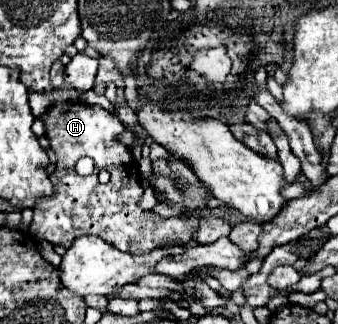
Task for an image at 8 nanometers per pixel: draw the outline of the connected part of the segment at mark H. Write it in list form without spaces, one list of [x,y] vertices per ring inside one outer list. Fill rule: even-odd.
[[[56,102],[46,110],[46,114],[40,116],[40,120],[44,122],[46,138],[56,154],[56,170],[50,174],[54,196],[44,196],[34,206],[34,220],[30,224],[30,234],[34,238],[68,248],[78,236],[96,234],[110,240],[122,252],[150,252],[162,244],[184,244],[192,240],[192,234],[198,230],[196,214],[182,218],[160,218],[154,212],[144,212],[136,206],[144,190],[140,186],[130,148],[116,140],[126,130],[118,116],[102,106]],[[82,156],[90,156],[94,160],[94,174],[78,176],[74,172],[74,164]],[[100,168],[110,172],[112,178],[108,184],[98,182]]]

